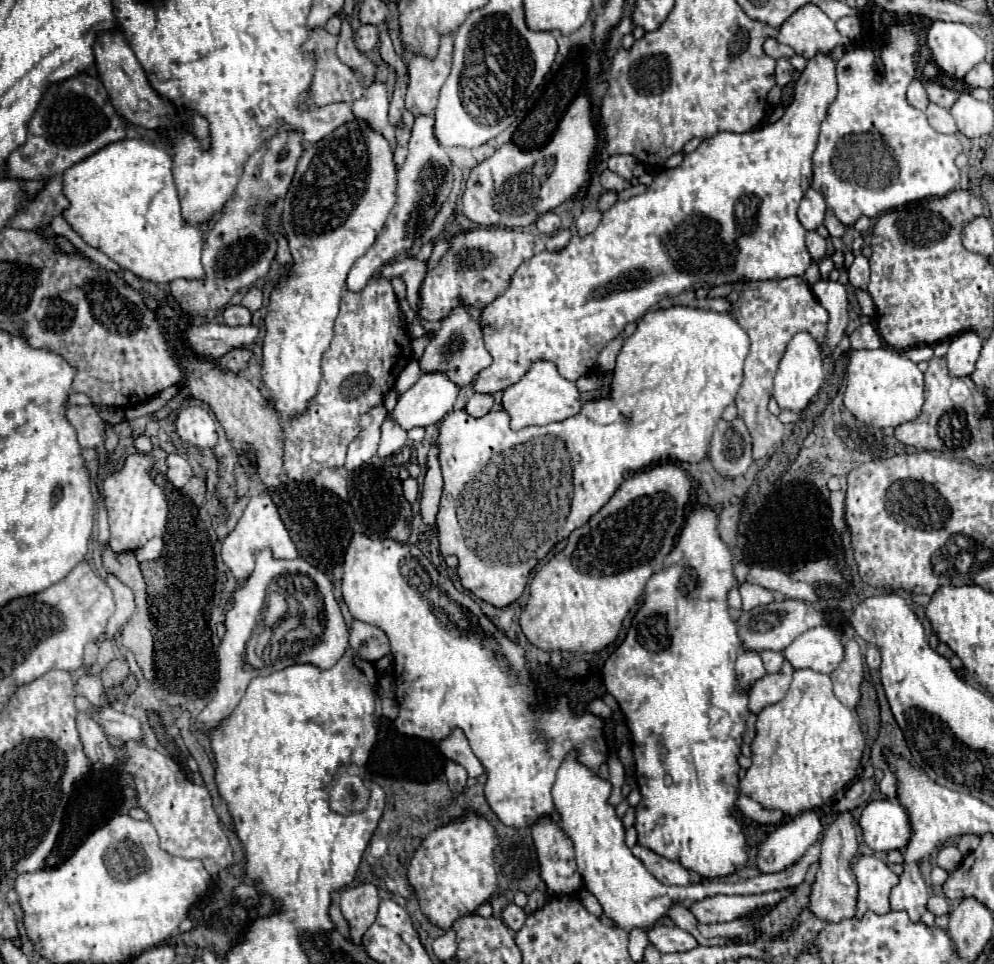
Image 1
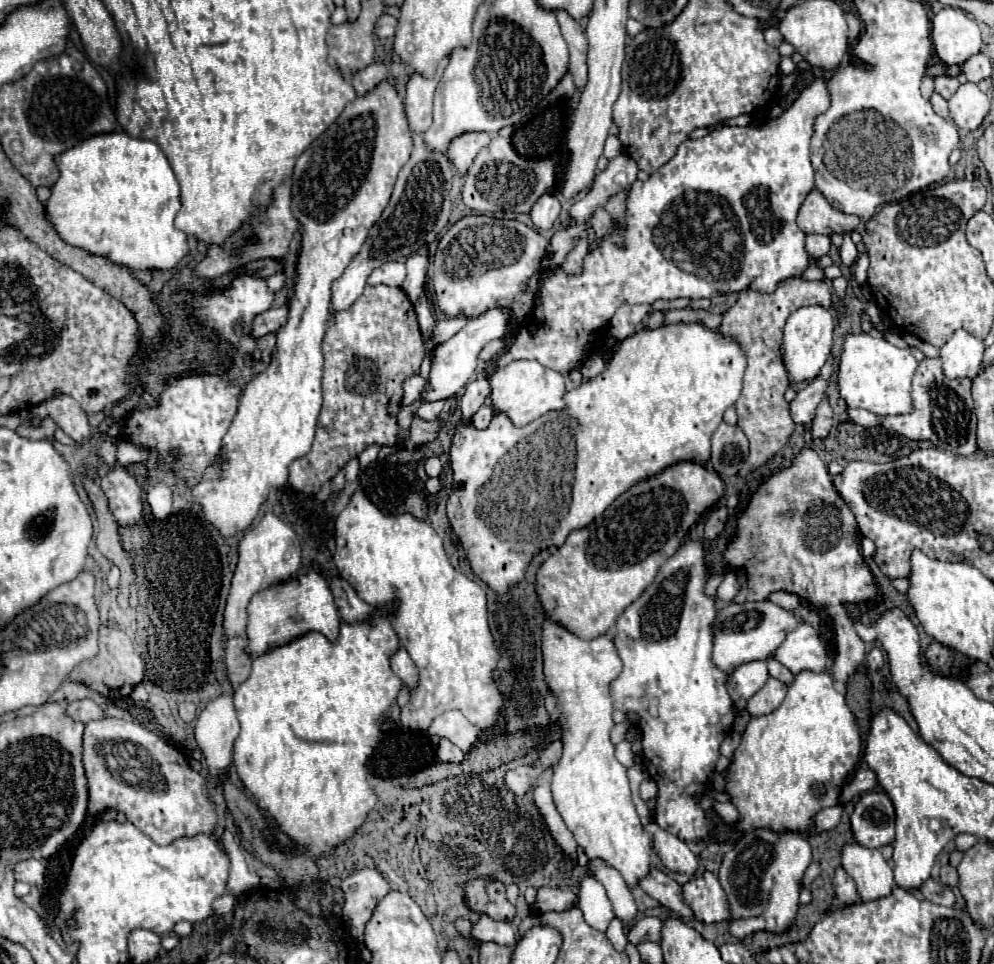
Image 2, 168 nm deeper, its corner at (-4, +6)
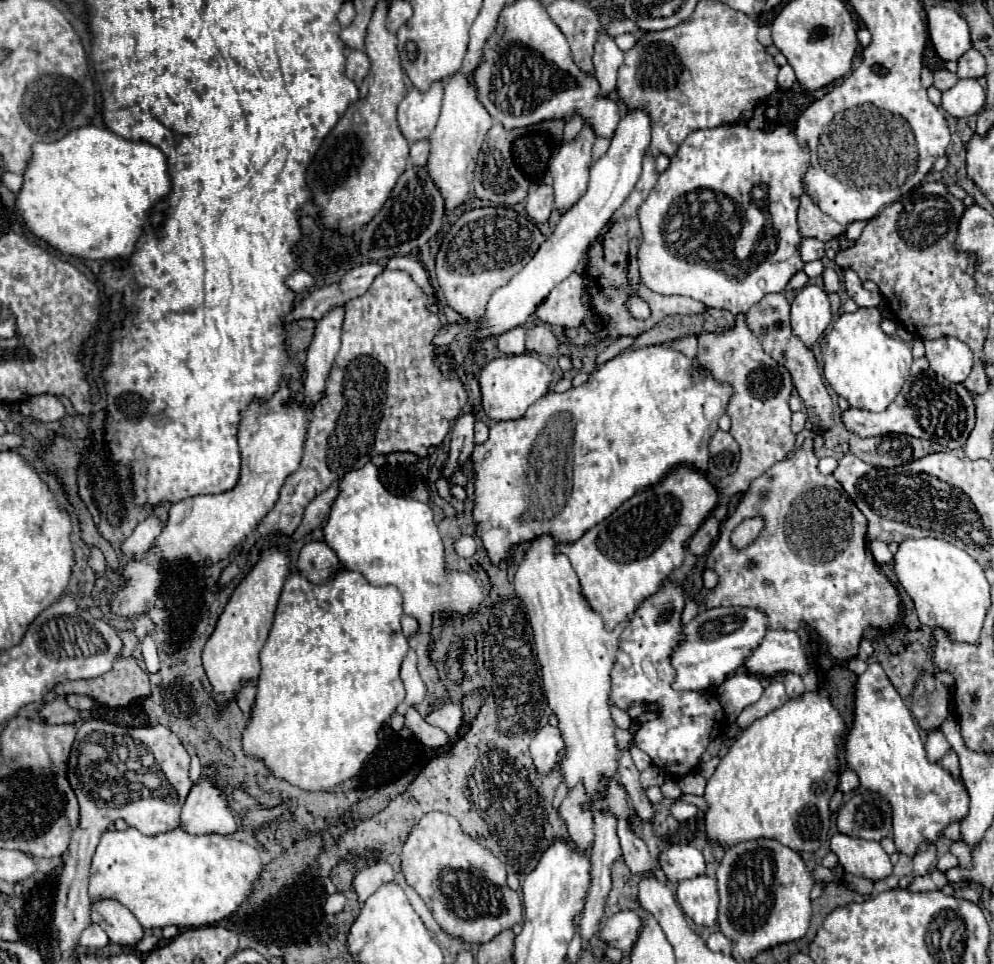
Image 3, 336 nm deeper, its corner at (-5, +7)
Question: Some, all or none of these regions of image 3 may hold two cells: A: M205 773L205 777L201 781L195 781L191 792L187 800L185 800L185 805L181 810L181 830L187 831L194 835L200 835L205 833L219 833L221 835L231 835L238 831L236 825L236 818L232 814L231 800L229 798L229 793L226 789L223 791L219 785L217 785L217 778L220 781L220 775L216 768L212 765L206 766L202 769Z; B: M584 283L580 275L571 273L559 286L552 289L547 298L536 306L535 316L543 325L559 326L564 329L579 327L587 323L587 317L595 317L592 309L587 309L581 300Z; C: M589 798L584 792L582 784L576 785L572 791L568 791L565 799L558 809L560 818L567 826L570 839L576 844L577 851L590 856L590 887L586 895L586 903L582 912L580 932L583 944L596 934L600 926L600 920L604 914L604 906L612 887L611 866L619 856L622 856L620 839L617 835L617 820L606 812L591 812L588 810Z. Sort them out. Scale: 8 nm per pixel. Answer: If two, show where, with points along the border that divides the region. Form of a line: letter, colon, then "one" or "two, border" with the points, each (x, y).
A: one
B: one
C: two, border (593, 813), (594, 840), (590, 855)

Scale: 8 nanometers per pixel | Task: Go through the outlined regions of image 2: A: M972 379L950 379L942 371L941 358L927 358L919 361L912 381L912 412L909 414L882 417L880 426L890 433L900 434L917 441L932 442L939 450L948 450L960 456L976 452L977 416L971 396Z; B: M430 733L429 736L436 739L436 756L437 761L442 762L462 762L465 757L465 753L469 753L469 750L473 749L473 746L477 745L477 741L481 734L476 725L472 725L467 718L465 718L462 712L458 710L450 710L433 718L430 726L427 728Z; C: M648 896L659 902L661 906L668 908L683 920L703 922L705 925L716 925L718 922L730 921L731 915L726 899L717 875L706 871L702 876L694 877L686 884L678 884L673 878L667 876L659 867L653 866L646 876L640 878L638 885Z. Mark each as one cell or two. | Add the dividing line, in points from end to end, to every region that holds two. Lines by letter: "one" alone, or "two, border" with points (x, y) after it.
A: one
B: two, border (435, 738), (439, 736), (445, 737), (465, 752)
C: two, border (682, 885), (682, 899), (692, 912), (695, 921)

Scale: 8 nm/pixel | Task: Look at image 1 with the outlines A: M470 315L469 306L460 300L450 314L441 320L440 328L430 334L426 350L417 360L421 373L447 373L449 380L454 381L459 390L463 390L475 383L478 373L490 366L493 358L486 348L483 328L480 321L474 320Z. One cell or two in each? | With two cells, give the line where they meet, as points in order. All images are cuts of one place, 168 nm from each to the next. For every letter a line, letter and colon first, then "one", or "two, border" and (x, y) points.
A: one

